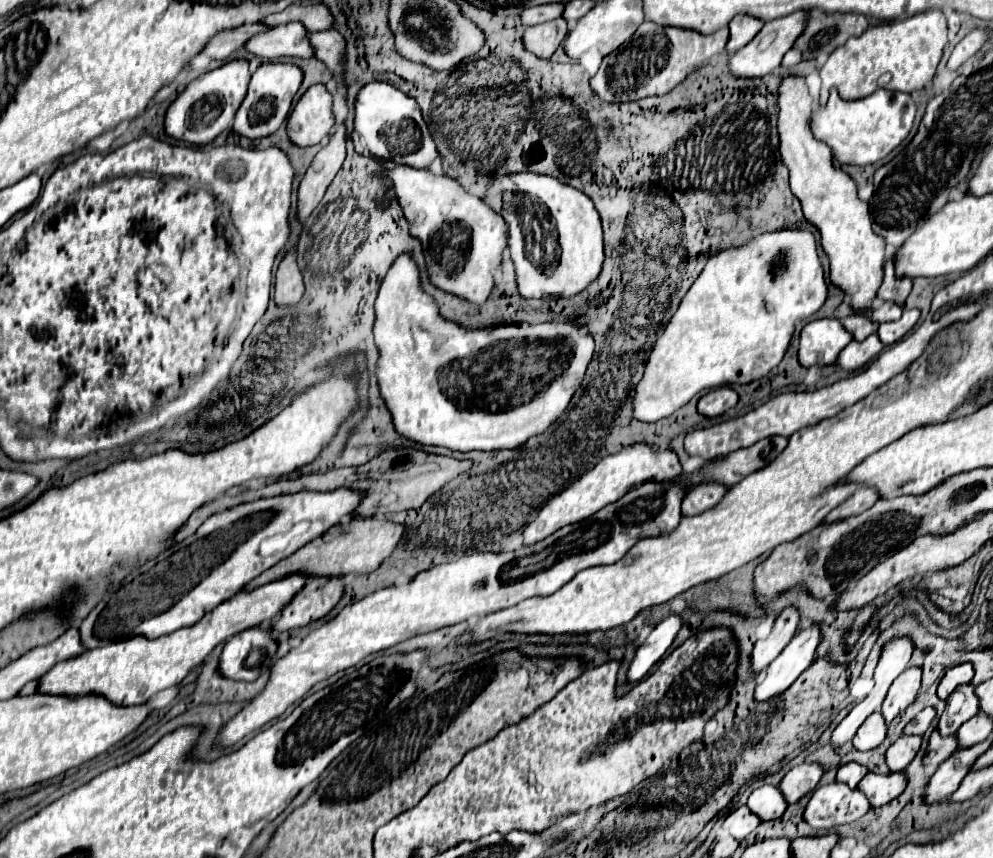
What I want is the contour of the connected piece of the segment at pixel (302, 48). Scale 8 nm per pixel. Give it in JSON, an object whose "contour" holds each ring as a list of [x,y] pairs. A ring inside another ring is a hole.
{"contour":[[[300,22],[276,26],[270,32],[254,36],[246,50],[262,60],[276,60],[282,56],[314,58],[314,46],[308,40],[308,30]]]}

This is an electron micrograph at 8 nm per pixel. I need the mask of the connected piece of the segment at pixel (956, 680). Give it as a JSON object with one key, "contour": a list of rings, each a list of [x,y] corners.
{"contour":[[[970,662],[958,664],[958,666],[950,668],[950,670],[944,674],[944,678],[940,680],[940,684],[938,684],[938,698],[940,698],[940,700],[946,700],[956,686],[968,684],[968,682],[972,680],[972,676],[974,676],[974,668],[972,668]]]}

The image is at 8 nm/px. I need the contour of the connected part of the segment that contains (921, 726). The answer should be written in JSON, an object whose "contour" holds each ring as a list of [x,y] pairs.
{"contour":[[[924,708],[912,722],[906,724],[904,734],[920,734],[920,736],[922,736],[922,734],[928,730],[928,726],[930,726],[934,714],[936,714],[934,708]]]}

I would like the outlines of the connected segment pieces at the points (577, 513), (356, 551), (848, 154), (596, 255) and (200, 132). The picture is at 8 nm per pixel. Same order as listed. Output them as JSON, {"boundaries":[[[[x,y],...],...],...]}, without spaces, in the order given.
{"boundaries":[[[[650,444],[626,446],[620,452],[602,458],[590,472],[580,476],[580,480],[576,480],[570,488],[562,490],[558,496],[554,496],[550,502],[546,502],[542,506],[538,518],[524,528],[524,544],[534,544],[538,540],[544,540],[546,536],[550,536],[552,532],[556,532],[558,528],[562,528],[566,524],[586,520],[586,516],[592,516],[606,504],[612,504],[614,500],[622,498],[630,488],[634,488],[638,484],[644,484],[648,480],[674,478],[674,476],[680,476],[680,472],[682,470],[680,470],[678,456],[670,448],[658,452],[658,448],[650,446]]],[[[354,516],[350,518],[350,522],[334,524],[326,534],[302,546],[298,552],[294,552],[294,556],[288,556],[286,560],[282,560],[282,564],[274,564],[274,568],[268,568],[266,572],[262,572],[262,576],[258,576],[258,580],[254,580],[254,584],[248,584],[246,588],[256,588],[270,580],[278,580],[286,574],[300,572],[300,570],[308,572],[310,576],[322,576],[322,574],[346,576],[352,572],[362,572],[362,574],[374,572],[386,558],[392,556],[392,552],[402,542],[404,534],[406,534],[406,528],[402,524],[390,522],[386,516],[382,518],[380,516],[370,516],[370,518]]],[[[832,88],[830,98],[824,106],[818,106],[810,118],[810,130],[814,138],[826,142],[832,148],[832,154],[842,164],[874,164],[886,158],[910,132],[916,114],[916,104],[910,94],[876,90],[874,94],[860,100],[844,100]]],[[[512,172],[496,178],[484,200],[506,222],[508,248],[522,296],[570,298],[598,276],[604,260],[600,216],[582,190],[540,172]]],[[[230,60],[220,68],[192,80],[186,90],[170,104],[164,120],[166,134],[190,144],[210,144],[234,120],[250,82],[248,60]]]]}

